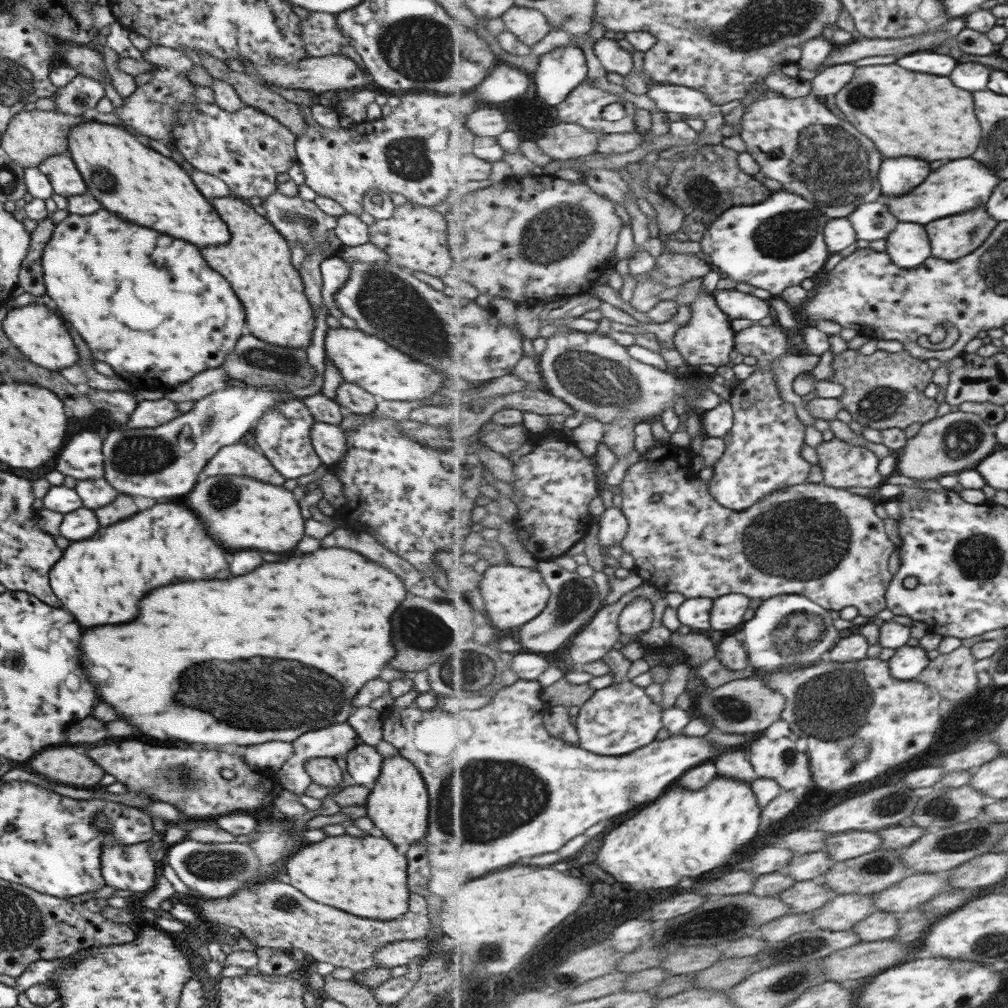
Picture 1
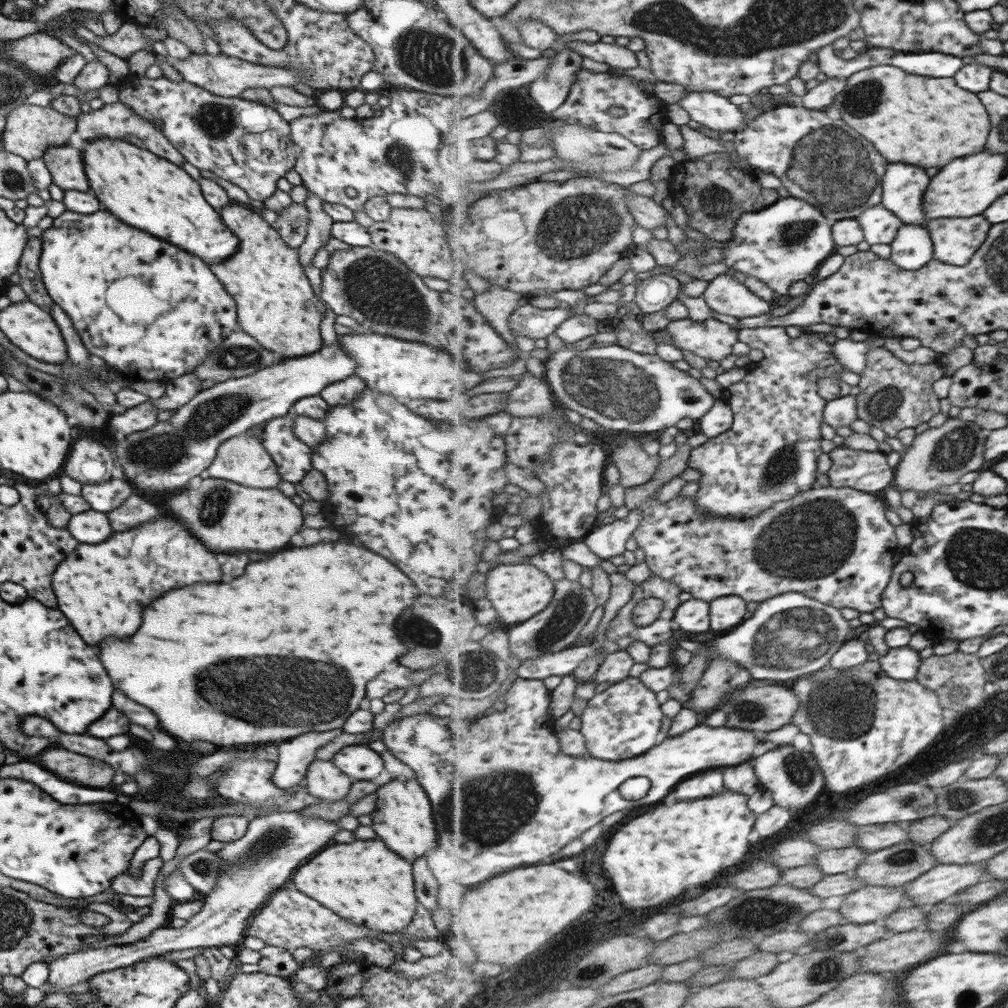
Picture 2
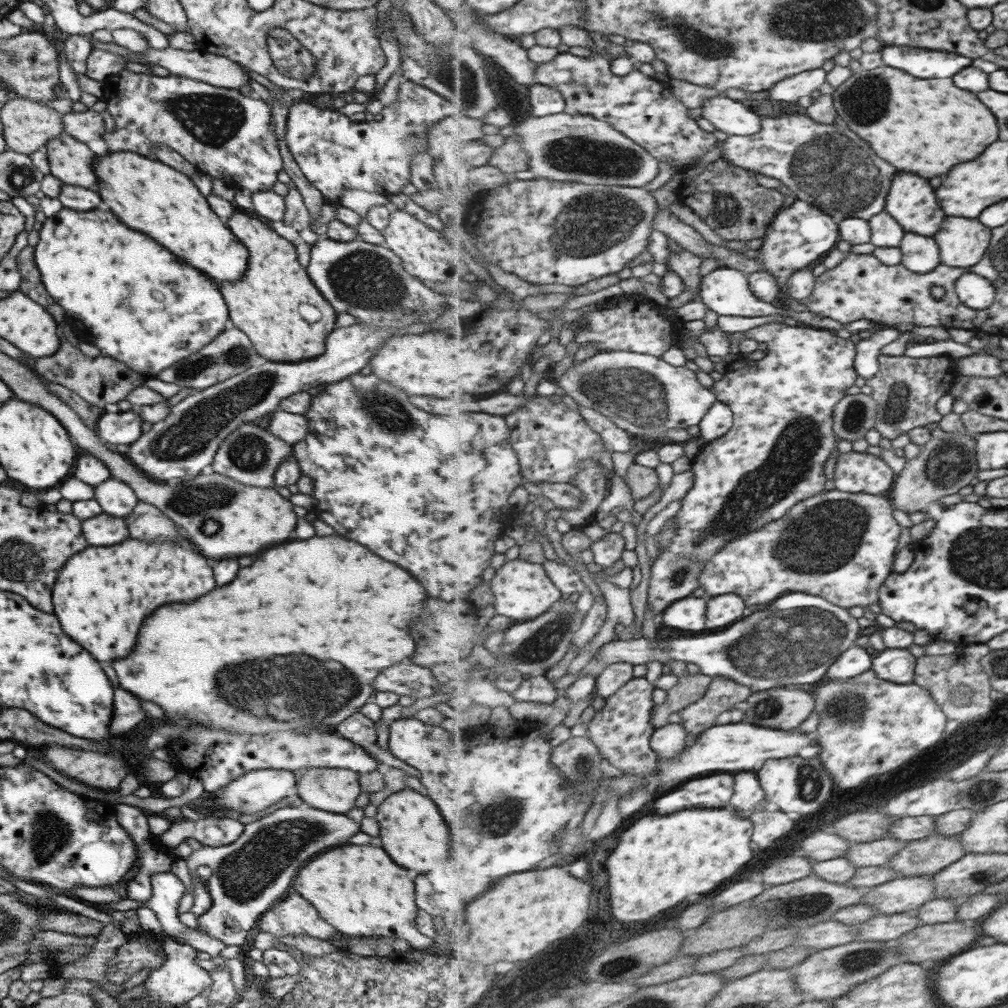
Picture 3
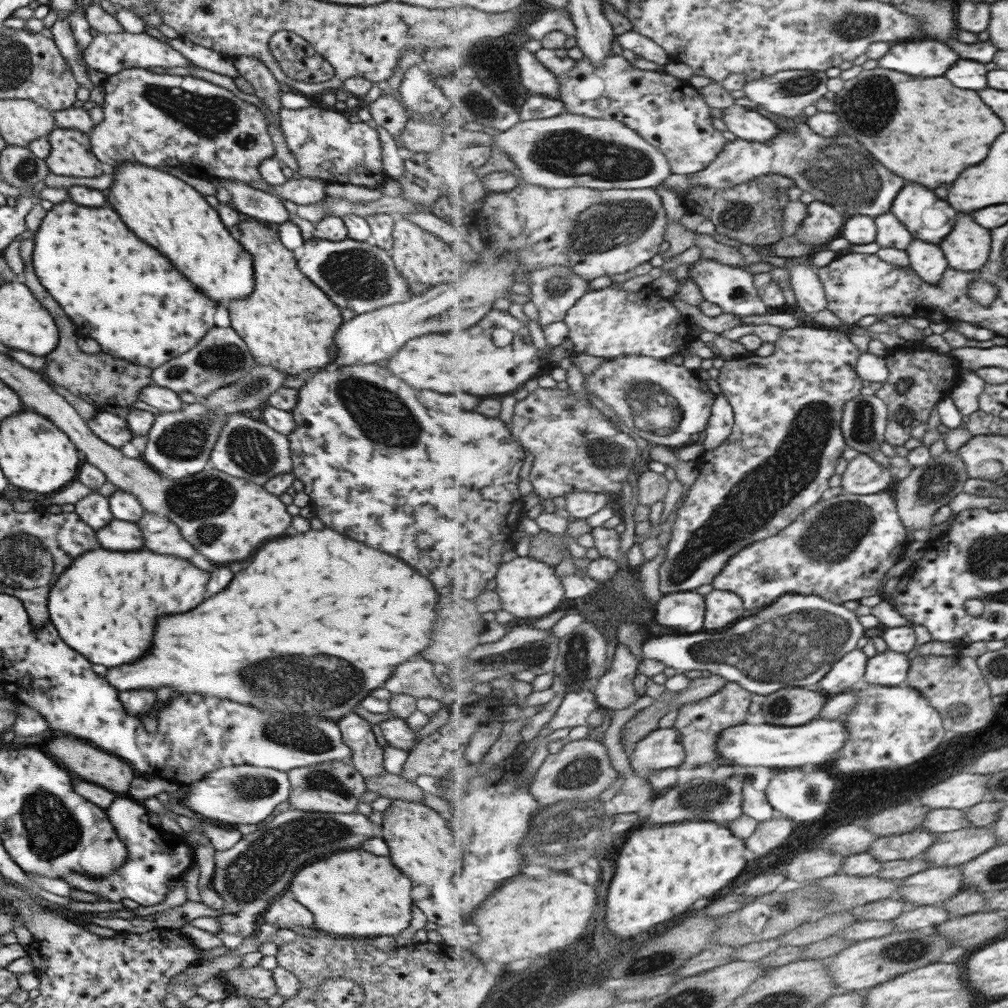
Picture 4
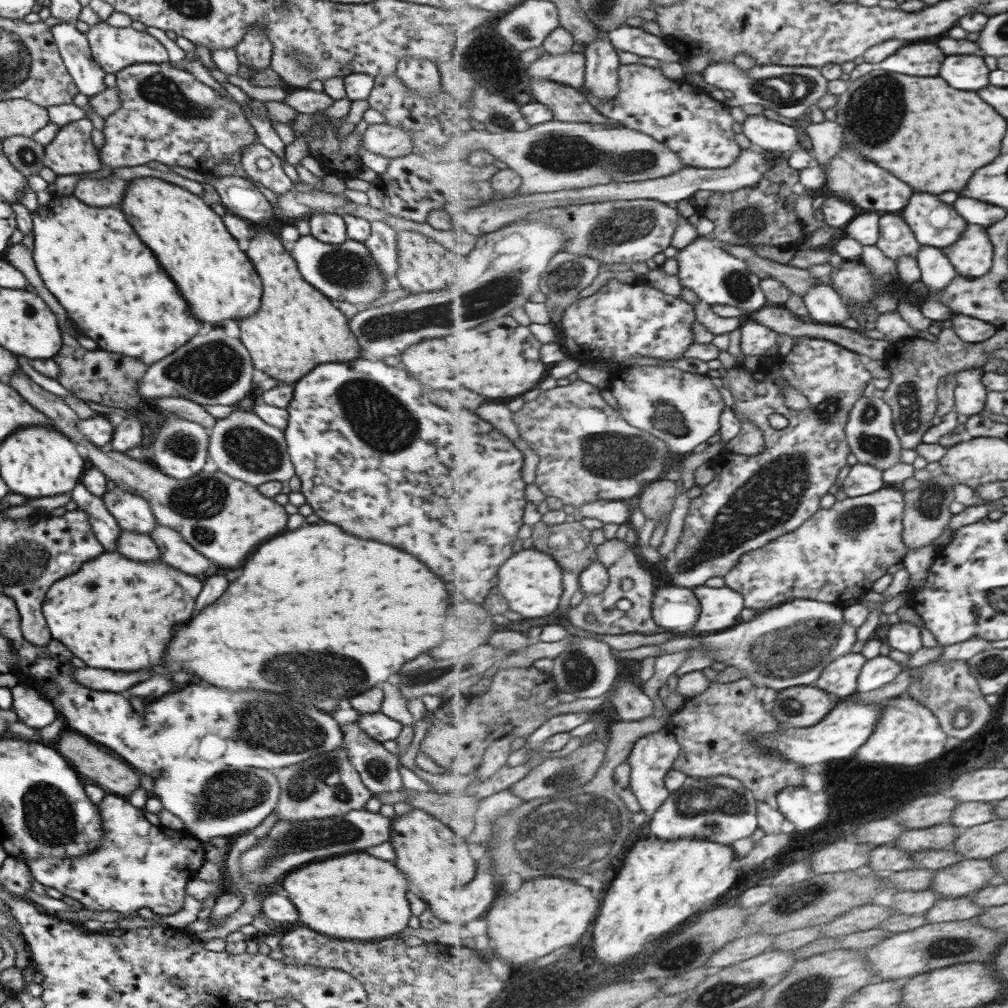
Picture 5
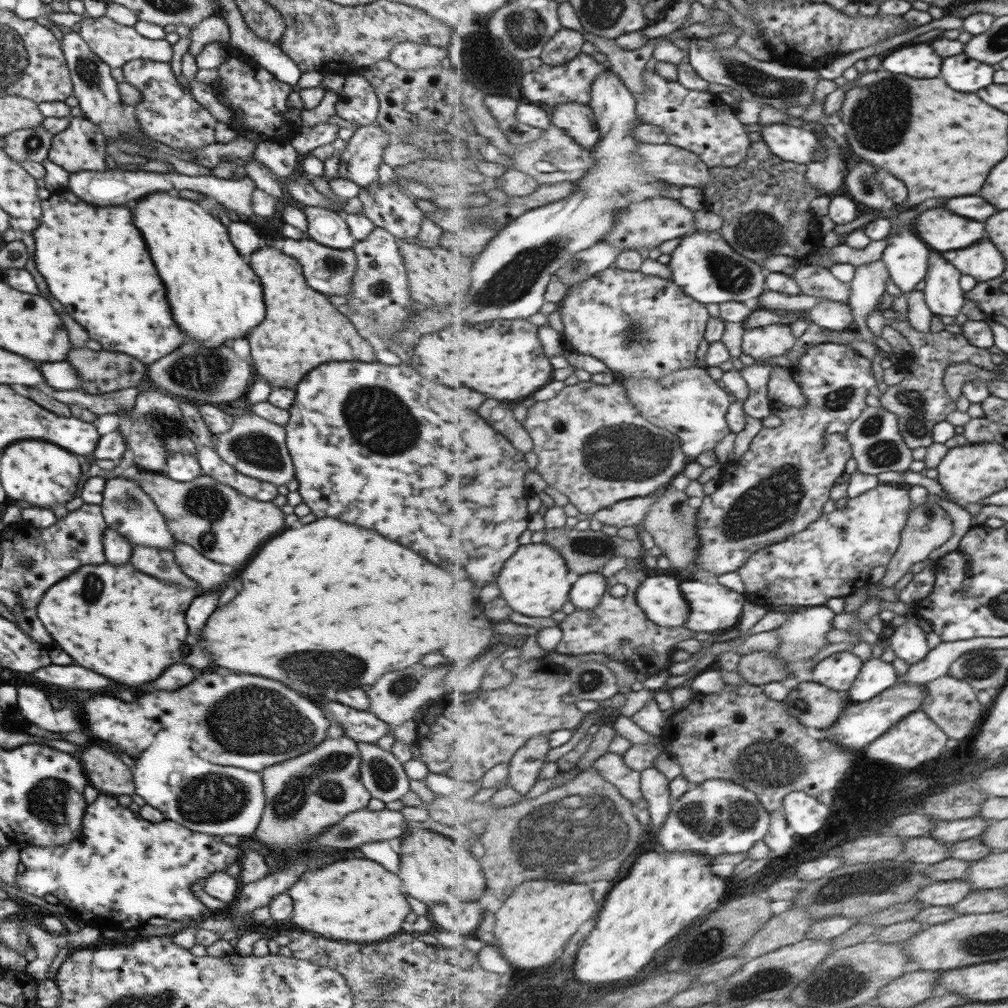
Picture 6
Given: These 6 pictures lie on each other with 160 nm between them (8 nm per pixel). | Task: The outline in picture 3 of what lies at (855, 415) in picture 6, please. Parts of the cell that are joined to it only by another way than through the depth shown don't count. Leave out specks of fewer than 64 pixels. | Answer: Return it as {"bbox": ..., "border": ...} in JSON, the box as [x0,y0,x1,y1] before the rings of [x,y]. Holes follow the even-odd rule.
{"bbox":[647,322,859,624],"border":[[[782,322],[759,326],[744,333],[744,336],[757,340],[757,343],[765,343],[768,346],[765,352],[766,356],[755,362],[750,362],[745,357],[731,362],[727,366],[724,377],[713,384],[713,391],[717,393],[719,400],[728,404],[734,412],[734,427],[725,436],[713,442],[705,443],[703,449],[691,461],[691,469],[695,475],[695,482],[687,496],[681,500],[681,508],[676,515],[679,526],[676,538],[674,538],[672,546],[661,552],[651,566],[647,602],[649,608],[652,609],[652,612],[657,617],[656,622],[658,624],[660,624],[659,618],[663,612],[668,610],[674,602],[693,594],[693,590],[697,590],[700,587],[699,575],[701,571],[704,571],[704,564],[708,563],[708,560],[713,558],[730,540],[736,539],[739,535],[744,535],[748,532],[758,531],[766,524],[777,519],[782,519],[796,504],[825,492],[825,482],[827,482],[827,478],[825,478],[825,462],[833,454],[838,441],[833,426],[833,411],[836,410],[836,406],[840,400],[843,400],[845,396],[849,395],[847,391],[855,386],[855,380],[859,376],[855,372],[855,364],[853,364],[855,362],[855,356],[857,356],[855,344],[851,340],[839,338],[833,330],[816,329],[811,326],[802,327],[801,325],[798,326],[798,324],[788,326]]]}

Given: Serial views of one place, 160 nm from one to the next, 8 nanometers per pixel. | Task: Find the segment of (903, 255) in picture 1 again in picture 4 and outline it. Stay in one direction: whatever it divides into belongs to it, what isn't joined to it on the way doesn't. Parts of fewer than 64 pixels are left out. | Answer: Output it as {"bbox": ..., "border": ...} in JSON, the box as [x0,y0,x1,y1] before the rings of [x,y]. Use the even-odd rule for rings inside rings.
{"bbox":[907,239,950,285],"border":[[[915,239],[907,248],[907,253],[910,256],[912,270],[931,285],[939,284],[943,280],[943,274],[950,268],[947,257],[939,245]]]}

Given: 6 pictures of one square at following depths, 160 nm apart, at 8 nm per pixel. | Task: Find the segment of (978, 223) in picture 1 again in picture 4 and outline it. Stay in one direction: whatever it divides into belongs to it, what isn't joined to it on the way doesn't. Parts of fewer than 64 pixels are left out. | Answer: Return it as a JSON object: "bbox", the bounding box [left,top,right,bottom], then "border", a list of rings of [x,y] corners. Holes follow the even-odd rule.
{"bbox":[940,214,992,273],"border":[[[959,214],[956,226],[940,248],[950,268],[967,273],[979,272],[992,255],[992,232],[979,226],[967,214]]]}

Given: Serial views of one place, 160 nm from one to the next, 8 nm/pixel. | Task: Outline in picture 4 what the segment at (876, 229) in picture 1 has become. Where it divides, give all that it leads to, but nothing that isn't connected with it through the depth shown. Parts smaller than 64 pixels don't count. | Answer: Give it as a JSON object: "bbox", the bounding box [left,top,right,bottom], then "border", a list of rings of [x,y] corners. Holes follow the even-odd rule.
{"bbox":[876,212,914,250],"border":[[[889,212],[876,219],[878,234],[876,244],[880,248],[905,250],[914,242],[914,237],[895,214]]]}

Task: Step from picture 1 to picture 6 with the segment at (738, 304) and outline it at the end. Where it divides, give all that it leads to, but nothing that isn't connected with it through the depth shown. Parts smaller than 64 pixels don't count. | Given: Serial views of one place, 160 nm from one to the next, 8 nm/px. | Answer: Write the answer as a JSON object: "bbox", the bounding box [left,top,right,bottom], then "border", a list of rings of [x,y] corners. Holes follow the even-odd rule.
{"bbox":[668,232,767,304],"border":[[[695,232],[689,237],[685,236],[671,254],[668,265],[673,272],[672,280],[685,293],[703,304],[747,302],[751,298],[759,299],[765,293],[767,273],[764,268],[757,261],[737,253],[721,232]]]}

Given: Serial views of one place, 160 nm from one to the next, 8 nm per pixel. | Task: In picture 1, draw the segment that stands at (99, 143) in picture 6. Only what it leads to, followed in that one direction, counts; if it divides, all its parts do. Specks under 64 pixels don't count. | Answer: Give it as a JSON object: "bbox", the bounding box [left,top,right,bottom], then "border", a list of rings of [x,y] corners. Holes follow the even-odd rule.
{"bbox":[37,153,85,197],"border":[[[67,153],[48,156],[38,164],[37,170],[47,177],[53,192],[59,196],[69,197],[85,192],[79,171]]]}

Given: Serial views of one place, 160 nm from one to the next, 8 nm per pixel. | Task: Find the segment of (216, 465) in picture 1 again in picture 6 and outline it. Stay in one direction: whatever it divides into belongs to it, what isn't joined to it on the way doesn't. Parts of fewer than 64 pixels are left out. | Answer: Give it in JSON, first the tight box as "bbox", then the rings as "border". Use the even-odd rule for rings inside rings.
{"bbox":[214,413,294,486],"border":[[[253,413],[233,416],[232,419],[233,422],[226,431],[215,435],[214,451],[223,462],[233,467],[239,474],[276,486],[286,485],[294,479],[294,468],[286,449],[285,431],[281,425],[269,422]]]}

